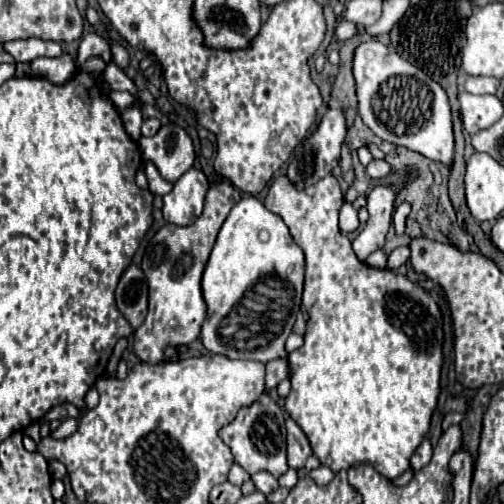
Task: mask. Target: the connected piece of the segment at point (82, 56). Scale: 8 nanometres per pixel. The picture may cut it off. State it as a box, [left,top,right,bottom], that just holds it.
[77,33,111,65]

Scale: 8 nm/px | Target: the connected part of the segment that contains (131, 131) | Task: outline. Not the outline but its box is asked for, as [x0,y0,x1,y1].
[121,107,143,141]

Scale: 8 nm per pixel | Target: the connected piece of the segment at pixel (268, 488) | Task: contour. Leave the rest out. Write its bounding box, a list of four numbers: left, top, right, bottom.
[251,471,279,495]

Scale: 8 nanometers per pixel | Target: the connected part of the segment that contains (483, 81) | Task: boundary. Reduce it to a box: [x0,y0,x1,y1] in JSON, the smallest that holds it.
[465,77,499,95]

